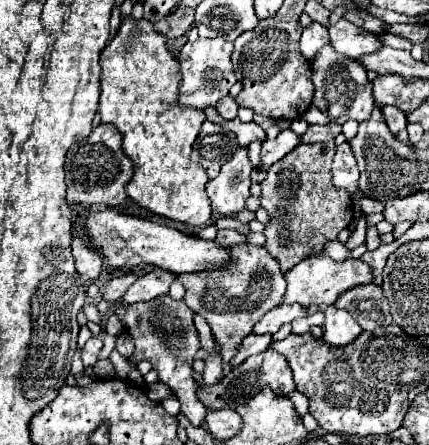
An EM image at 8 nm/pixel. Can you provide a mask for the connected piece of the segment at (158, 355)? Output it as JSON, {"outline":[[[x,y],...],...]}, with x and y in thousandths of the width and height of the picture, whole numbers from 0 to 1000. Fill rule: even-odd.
{"outline":[[[396,661],[368,665],[345,679],[322,679],[322,683],[303,688],[298,701],[303,701],[303,710],[322,710],[317,728],[294,724],[294,697],[280,710],[280,719],[289,724],[294,751],[308,760],[308,769],[317,778],[312,796],[308,796],[308,813],[322,818],[326,809],[350,809],[354,827],[368,836],[368,854],[382,858],[387,867],[396,867],[406,890],[420,899],[424,930],[448,948],[448,957],[471,957],[471,948],[480,939],[480,917],[457,890],[462,858],[448,849],[452,796],[466,782],[466,760],[462,760],[462,746],[448,724],[452,701],[429,683],[429,674],[406,674]]]}

